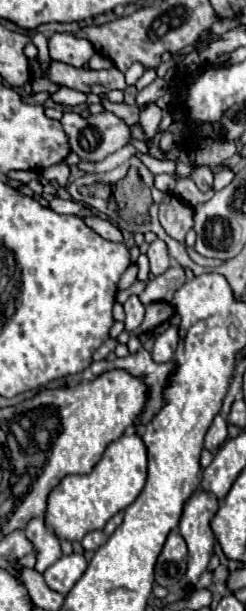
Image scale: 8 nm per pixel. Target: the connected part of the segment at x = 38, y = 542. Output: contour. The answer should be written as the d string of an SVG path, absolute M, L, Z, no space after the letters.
M42 517L32 519L24 533L28 535L28 541L34 545L34 553L36 553L34 569L38 573L44 573L56 559L62 557L60 541L58 541L58 537L52 531L48 531L44 527L44 519Z

